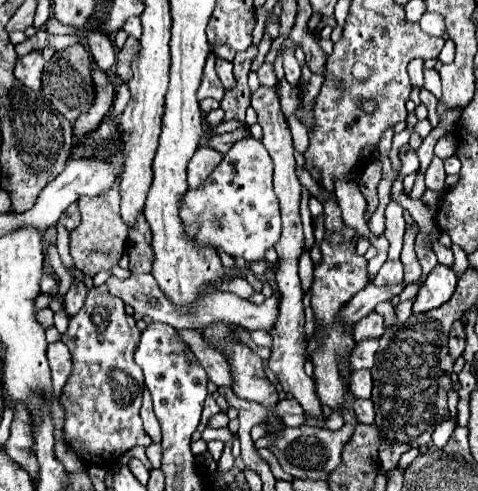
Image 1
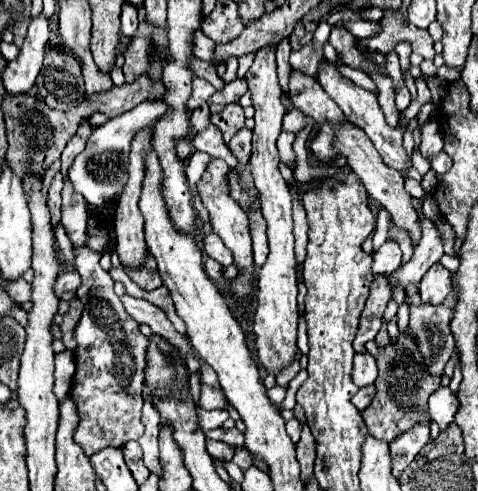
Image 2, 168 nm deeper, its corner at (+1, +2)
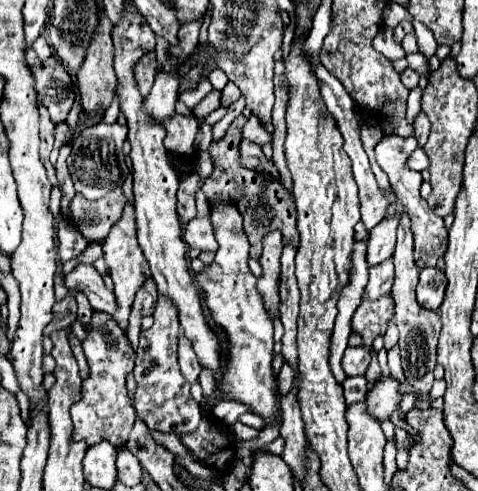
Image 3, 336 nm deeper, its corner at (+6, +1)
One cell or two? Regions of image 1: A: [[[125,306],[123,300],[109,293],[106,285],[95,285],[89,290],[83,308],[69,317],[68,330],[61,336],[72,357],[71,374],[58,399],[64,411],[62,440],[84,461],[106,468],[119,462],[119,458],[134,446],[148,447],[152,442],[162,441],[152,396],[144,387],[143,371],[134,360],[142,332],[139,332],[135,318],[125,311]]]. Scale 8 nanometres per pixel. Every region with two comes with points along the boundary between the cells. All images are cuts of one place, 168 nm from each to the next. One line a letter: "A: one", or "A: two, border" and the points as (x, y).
A: two, border (145, 388), (141, 392), (139, 415), (144, 431), (152, 441)

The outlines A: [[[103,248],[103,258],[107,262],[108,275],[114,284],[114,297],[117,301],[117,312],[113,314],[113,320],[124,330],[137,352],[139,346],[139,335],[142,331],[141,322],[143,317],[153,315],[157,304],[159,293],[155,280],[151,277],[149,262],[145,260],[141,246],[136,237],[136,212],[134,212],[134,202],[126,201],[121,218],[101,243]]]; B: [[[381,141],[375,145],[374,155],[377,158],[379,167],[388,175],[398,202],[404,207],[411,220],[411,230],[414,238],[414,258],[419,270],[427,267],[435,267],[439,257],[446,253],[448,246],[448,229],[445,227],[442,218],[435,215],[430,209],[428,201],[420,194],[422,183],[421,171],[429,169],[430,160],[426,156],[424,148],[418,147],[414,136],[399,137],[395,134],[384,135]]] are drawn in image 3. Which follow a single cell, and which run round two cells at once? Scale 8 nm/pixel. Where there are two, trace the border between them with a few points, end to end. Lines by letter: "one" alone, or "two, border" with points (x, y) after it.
A: two, border (150, 277), (135, 292), (127, 319), (126, 330)
B: two, border (418, 147), (405, 163), (420, 172)

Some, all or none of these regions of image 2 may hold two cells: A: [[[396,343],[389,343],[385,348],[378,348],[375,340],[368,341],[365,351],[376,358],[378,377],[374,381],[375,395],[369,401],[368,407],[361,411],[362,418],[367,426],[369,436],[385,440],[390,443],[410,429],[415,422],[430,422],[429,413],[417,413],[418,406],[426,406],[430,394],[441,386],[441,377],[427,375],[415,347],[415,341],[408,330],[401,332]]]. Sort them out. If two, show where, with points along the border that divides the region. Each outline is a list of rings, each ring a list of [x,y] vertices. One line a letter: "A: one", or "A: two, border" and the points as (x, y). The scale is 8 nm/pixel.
A: one

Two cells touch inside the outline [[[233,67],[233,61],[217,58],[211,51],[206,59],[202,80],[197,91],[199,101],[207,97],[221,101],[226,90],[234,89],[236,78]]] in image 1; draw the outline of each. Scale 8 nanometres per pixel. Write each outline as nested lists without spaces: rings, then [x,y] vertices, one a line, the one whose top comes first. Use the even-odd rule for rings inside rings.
[[[213,51],[208,54],[206,64],[203,70],[202,80],[197,91],[197,98],[199,101],[206,99],[207,97],[215,98],[217,101],[221,101],[225,94],[223,83],[219,80],[216,71],[216,58]]]
[[[216,58],[216,71],[225,90],[232,90],[236,85],[233,61]]]

